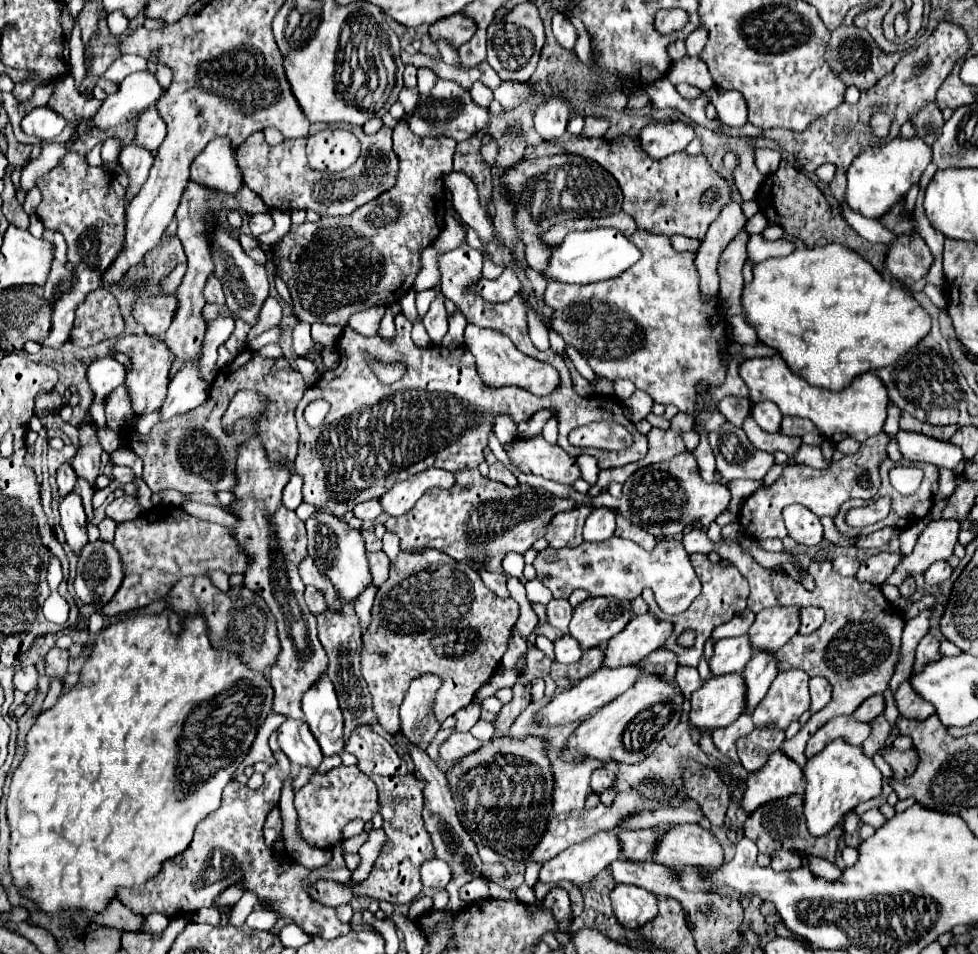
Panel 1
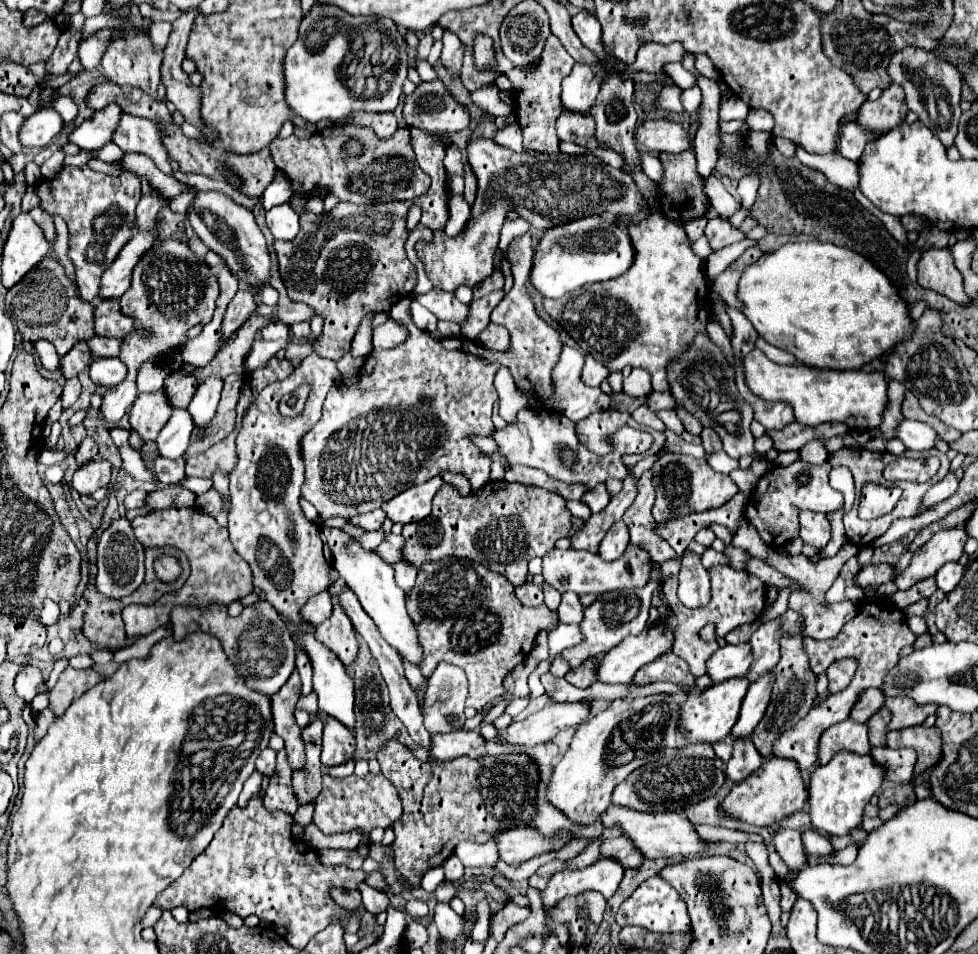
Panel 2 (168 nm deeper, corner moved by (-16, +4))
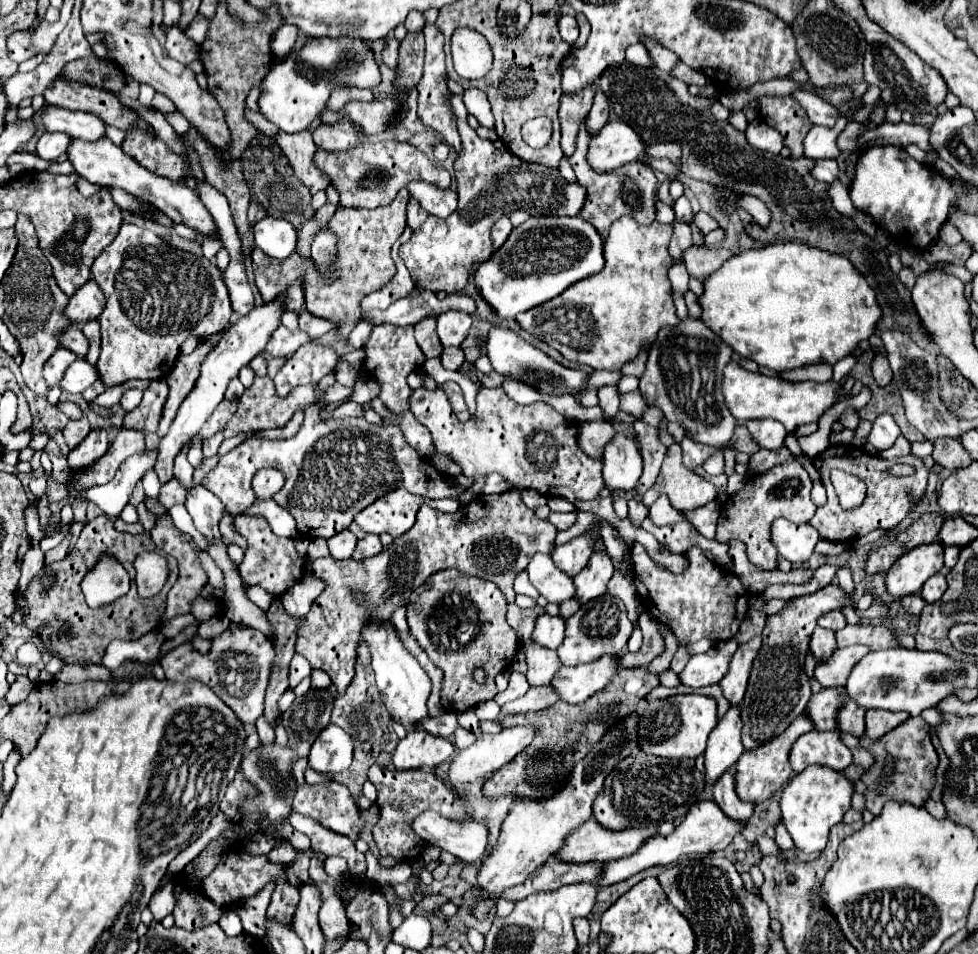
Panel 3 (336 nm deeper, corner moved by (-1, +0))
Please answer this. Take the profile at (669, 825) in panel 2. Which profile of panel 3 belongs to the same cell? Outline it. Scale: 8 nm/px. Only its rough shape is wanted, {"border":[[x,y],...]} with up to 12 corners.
{"border":[[589,819],[557,857],[611,863],[637,853],[657,827],[613,831]]}

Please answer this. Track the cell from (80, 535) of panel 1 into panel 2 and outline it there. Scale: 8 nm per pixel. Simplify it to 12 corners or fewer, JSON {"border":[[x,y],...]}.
{"border":[[106,459],[78,467],[72,487],[90,495],[110,483],[112,465]]}

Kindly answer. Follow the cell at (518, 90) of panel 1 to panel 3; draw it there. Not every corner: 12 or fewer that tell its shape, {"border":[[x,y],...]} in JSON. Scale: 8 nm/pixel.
{"border":[[467,89],[463,103],[483,127],[493,127],[491,105],[481,89]]}

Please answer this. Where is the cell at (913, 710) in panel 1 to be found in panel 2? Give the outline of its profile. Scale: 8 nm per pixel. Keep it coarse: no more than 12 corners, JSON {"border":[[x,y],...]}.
{"border":[[888,697],[888,729],[924,723],[936,705],[908,697]]}

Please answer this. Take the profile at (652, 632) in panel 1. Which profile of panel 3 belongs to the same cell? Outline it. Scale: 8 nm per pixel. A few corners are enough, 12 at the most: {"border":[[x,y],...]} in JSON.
{"border":[[619,655],[561,667],[551,685],[581,703],[617,675]]}

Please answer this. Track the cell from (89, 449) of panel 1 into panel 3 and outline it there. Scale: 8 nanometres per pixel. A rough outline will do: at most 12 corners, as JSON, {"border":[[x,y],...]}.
{"border":[[123,223],[91,273],[105,387],[229,327],[215,263]]}

